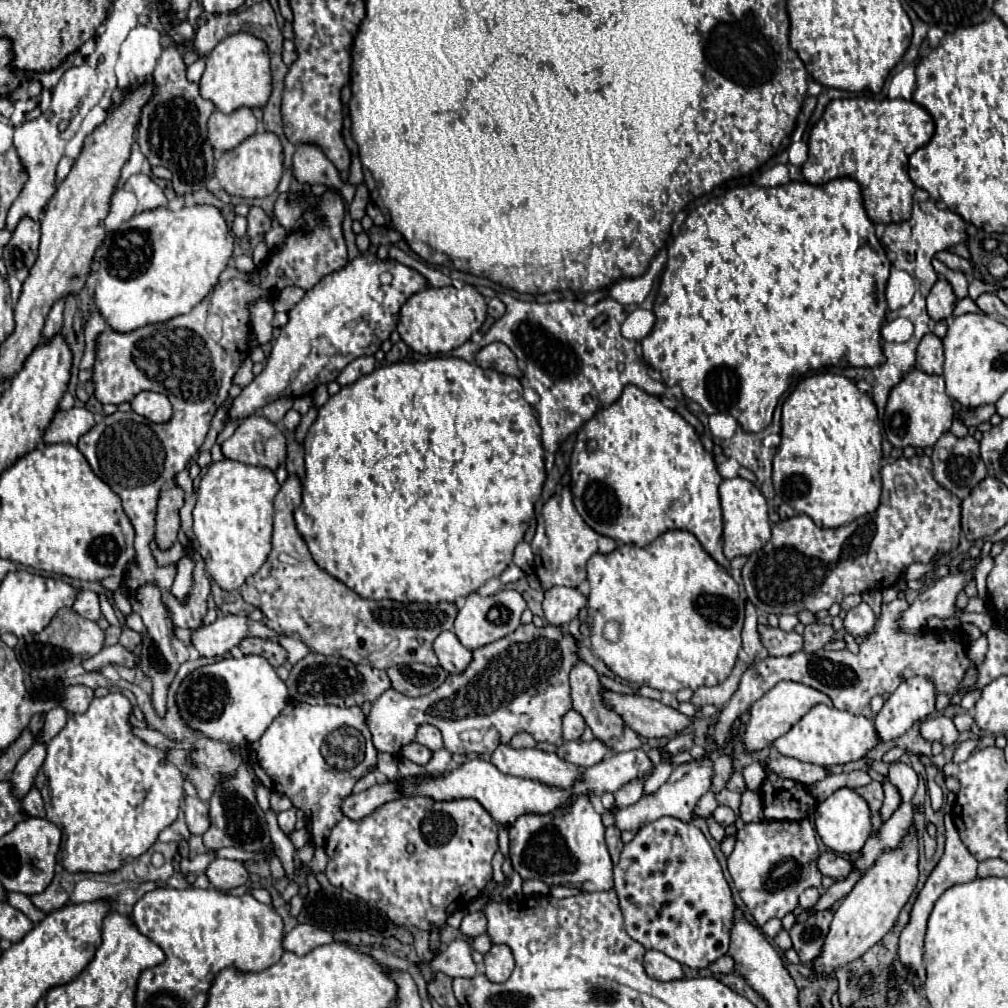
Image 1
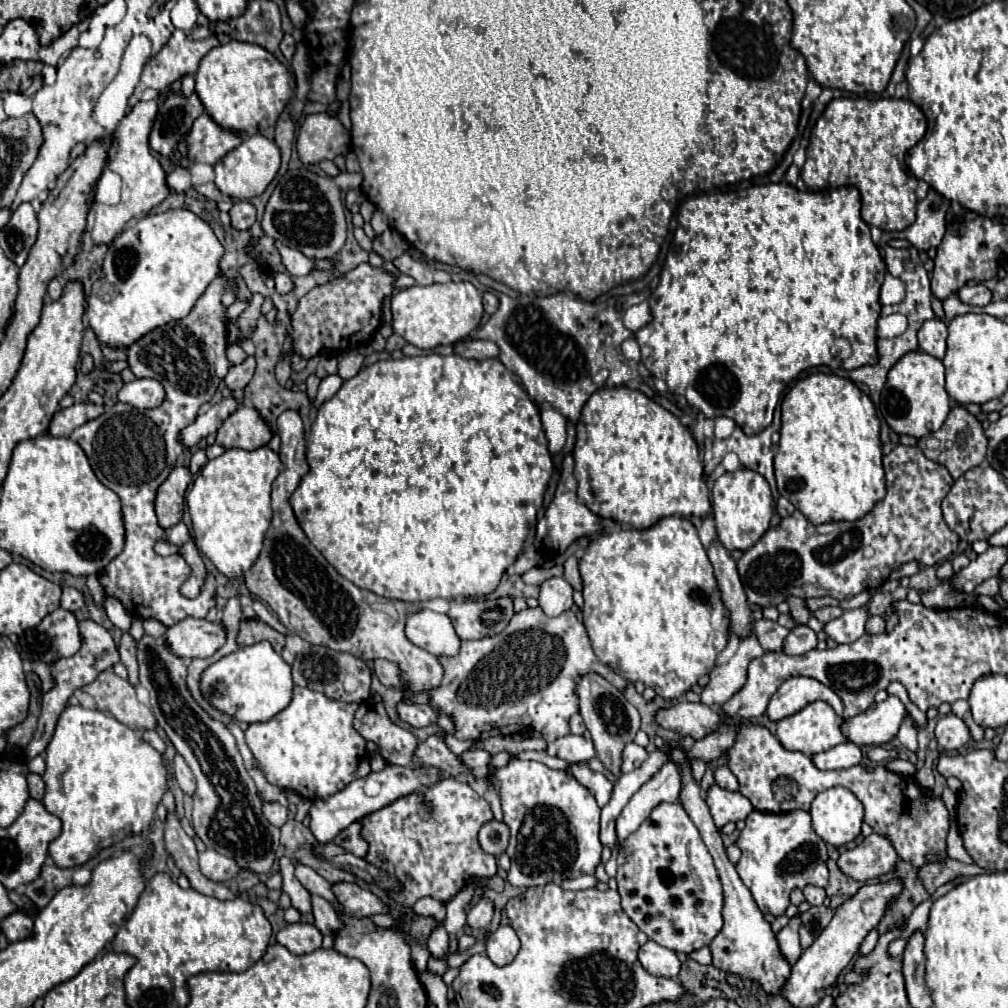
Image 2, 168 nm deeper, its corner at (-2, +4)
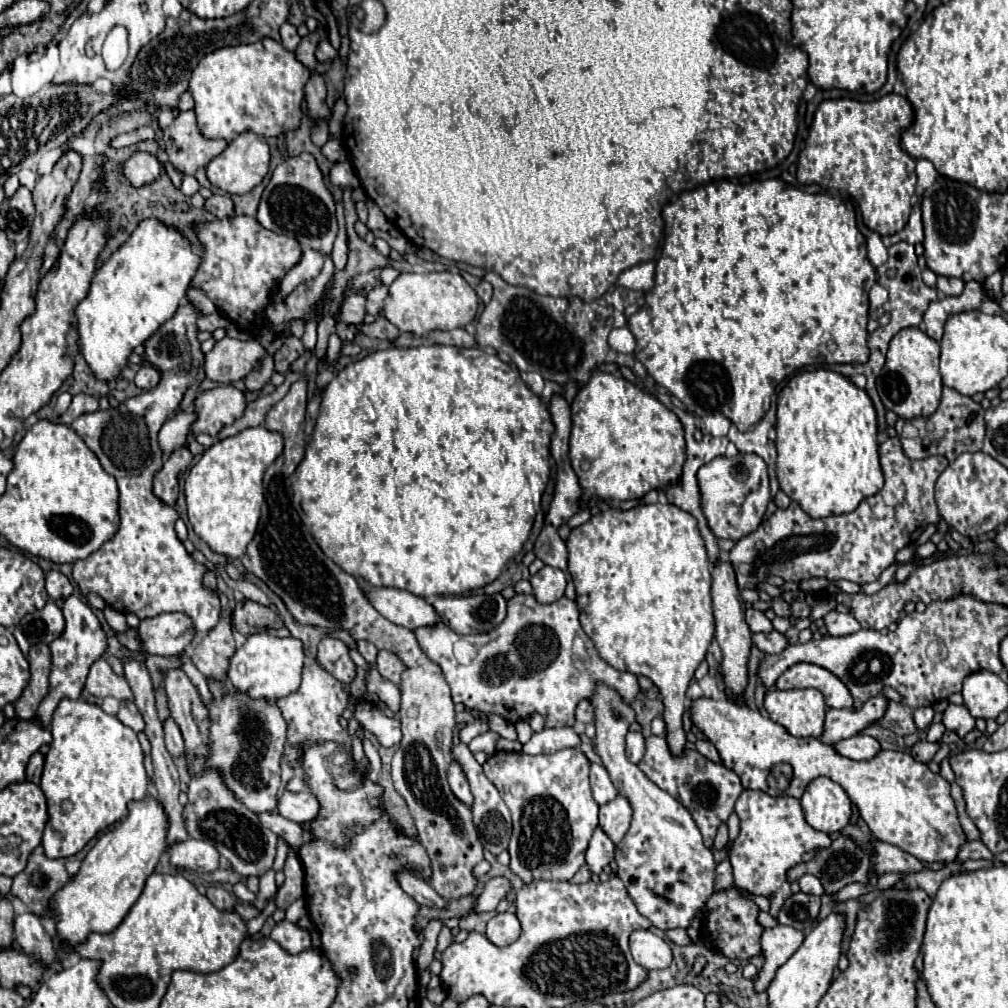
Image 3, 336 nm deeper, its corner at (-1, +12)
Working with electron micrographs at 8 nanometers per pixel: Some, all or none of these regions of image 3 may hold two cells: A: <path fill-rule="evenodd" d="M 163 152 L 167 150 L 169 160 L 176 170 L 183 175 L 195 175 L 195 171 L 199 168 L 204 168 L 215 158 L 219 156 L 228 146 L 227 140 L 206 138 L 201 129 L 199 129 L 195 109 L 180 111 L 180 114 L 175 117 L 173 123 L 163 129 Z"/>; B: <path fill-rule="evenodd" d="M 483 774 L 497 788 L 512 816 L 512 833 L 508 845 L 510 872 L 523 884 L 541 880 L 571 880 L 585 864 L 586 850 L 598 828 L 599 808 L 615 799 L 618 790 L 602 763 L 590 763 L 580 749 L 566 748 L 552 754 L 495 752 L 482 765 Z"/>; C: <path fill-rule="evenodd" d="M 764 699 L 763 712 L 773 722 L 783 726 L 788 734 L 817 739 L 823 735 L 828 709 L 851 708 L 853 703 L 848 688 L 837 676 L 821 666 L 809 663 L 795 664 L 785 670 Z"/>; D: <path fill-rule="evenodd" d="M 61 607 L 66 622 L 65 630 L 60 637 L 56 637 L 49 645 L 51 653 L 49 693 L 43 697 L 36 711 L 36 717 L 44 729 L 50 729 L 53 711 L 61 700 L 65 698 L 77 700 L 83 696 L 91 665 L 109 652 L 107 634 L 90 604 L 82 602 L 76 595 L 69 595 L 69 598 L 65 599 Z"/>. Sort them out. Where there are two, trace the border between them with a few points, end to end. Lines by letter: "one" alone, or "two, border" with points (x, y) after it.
A: one
B: two, border (590, 763), (589, 787), (592, 798), (599, 805)
C: two, border (773, 688), (800, 689), (813, 687), (821, 694), (828, 708)
D: one

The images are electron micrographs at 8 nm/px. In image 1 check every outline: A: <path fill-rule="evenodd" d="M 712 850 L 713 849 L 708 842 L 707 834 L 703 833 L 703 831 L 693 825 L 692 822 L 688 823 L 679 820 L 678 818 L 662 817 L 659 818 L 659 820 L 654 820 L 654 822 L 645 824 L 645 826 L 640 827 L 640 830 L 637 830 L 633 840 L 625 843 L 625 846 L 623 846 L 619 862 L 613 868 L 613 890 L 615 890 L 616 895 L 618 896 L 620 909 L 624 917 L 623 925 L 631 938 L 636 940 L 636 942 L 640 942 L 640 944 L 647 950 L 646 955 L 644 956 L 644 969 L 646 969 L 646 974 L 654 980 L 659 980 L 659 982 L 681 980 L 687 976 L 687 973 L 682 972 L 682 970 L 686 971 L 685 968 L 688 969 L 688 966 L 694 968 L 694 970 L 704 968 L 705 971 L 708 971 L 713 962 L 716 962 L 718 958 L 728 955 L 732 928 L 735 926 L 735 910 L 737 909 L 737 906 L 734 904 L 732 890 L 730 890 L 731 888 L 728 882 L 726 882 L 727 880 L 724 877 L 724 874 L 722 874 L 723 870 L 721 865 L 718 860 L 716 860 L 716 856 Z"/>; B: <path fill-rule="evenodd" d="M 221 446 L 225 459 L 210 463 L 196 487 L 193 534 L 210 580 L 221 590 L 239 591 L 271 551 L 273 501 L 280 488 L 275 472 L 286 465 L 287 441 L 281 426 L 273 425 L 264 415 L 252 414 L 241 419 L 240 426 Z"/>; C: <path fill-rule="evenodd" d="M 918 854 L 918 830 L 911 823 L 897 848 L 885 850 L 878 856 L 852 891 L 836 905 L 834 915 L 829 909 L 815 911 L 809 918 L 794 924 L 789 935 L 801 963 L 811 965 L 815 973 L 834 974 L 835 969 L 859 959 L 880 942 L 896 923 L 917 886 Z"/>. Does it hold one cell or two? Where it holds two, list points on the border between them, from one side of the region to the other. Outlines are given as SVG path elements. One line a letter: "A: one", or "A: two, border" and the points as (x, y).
A: two, border (647, 950), (656, 949), (661, 951), (677, 960), (684, 968)
B: two, border (225, 458), (251, 465), (259, 465), (269, 468), (274, 472)
C: two, border (833, 915), (821, 952), (811, 964)

